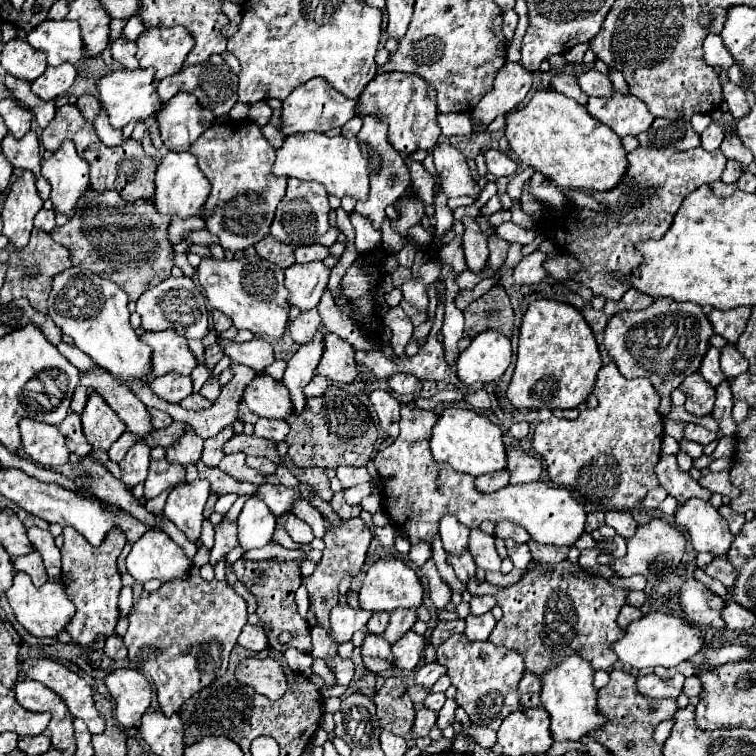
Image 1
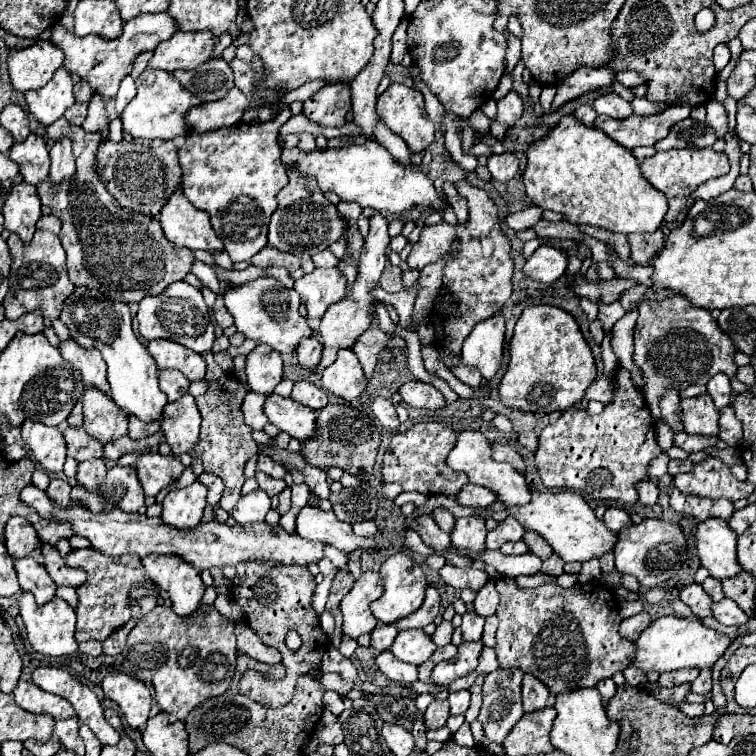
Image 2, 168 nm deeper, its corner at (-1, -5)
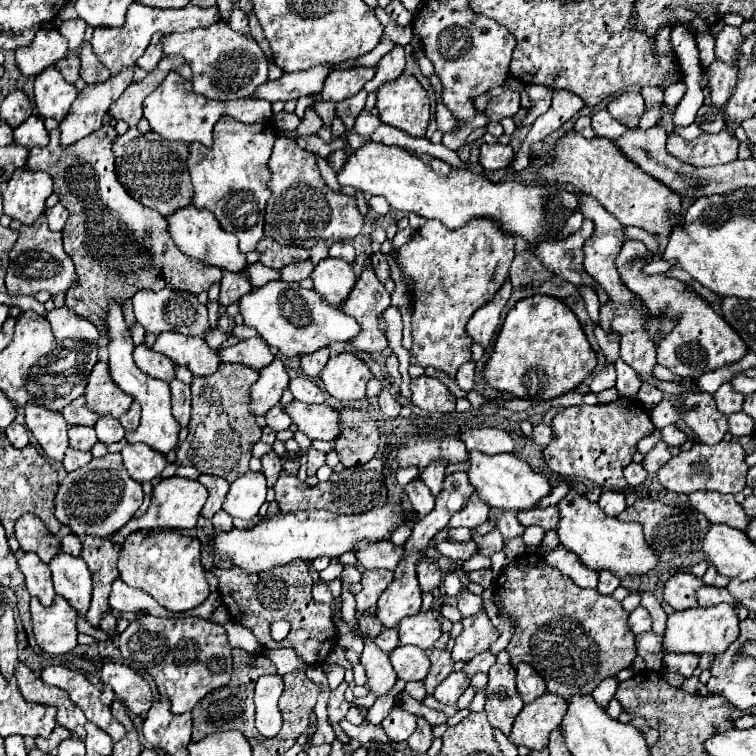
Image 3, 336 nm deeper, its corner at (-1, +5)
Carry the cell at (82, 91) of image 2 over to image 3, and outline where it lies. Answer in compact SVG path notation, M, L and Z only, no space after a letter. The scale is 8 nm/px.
M70 54L70 56L62 58L62 60L56 64L56 68L60 70L60 74L62 74L70 84L74 84L74 82L80 78L80 74L78 74L78 56L72 58L72 54Z

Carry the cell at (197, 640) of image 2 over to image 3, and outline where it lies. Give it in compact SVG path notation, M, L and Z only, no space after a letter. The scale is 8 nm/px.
M144 616L138 620L132 620L128 628L120 634L120 652L124 658L124 664L130 666L136 672L146 672L154 678L160 696L168 698L172 704L172 714L184 714L190 712L208 692L226 686L230 682L232 672L232 648L228 644L226 630L210 620L204 618L156 618L156 616Z

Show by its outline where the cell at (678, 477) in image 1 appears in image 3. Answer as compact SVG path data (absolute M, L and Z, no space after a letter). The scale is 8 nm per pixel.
M694 492L688 496L690 504L702 512L712 524L726 524L738 530L746 530L748 516L744 514L742 506L736 502L732 494L720 494L720 492Z

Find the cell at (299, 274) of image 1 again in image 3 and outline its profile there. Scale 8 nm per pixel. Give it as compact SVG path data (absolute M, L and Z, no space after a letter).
M326 258L316 264L312 280L314 280L314 290L320 292L328 304L342 306L348 294L352 292L352 286L356 284L356 274L352 270L352 264L344 260Z

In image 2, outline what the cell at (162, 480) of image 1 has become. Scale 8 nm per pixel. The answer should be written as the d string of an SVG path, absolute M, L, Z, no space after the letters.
M148 452L144 456L138 456L136 470L146 496L156 496L162 488L170 486L174 480L180 478L184 464L176 456Z

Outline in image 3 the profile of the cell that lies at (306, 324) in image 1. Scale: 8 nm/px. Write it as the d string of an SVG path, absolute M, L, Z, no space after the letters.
M322 348L322 350L318 350L316 354L306 354L306 356L302 356L302 372L304 372L308 378L320 378L320 376L322 376L322 368L326 366L328 358L330 358L328 348Z

